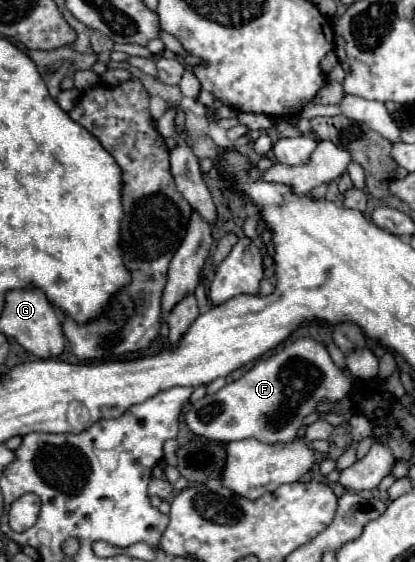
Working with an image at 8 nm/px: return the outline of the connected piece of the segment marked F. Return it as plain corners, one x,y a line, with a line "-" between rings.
299,337
269,359
261,359
241,379
193,403
185,421
195,435
215,441
257,439
265,445
287,445
303,427
303,417
315,411
317,401
341,401
351,387
351,377
335,367
325,345
311,337

